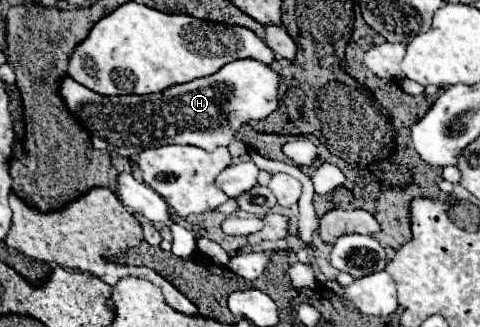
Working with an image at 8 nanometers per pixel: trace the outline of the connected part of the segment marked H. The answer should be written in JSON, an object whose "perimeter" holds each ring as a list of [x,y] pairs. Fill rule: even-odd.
{"perimeter":[[[235,60],[211,76],[143,96],[101,96],[71,76],[63,76],[59,96],[75,120],[79,122],[81,118],[81,126],[95,148],[135,158],[143,150],[163,144],[191,144],[207,152],[213,152],[217,146],[229,146],[243,124],[263,120],[277,110],[277,88],[279,76],[271,66],[257,60]]]}

